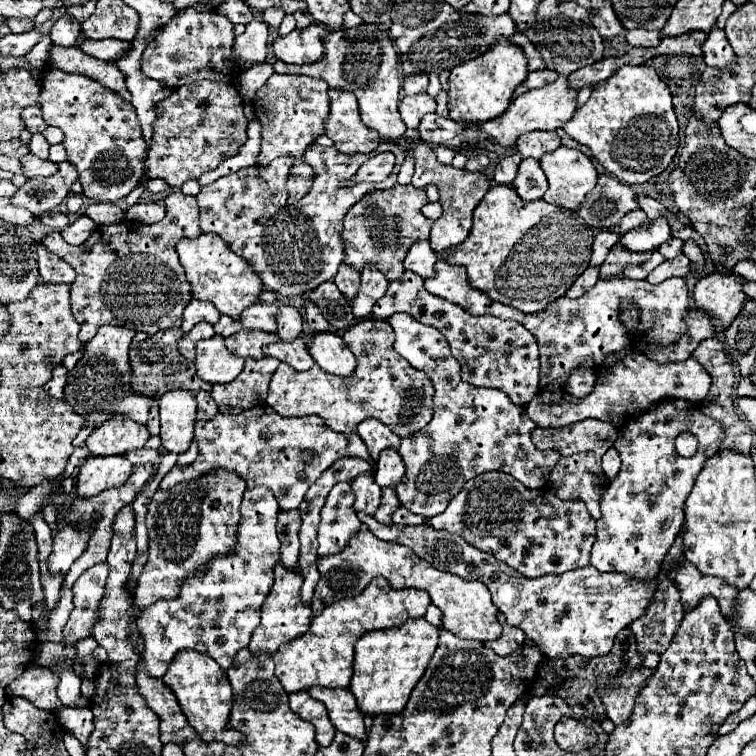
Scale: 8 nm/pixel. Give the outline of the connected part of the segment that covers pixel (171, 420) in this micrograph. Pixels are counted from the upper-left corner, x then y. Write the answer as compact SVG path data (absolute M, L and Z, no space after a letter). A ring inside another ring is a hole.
M169 391L159 399L161 441L169 453L185 453L193 441L195 397L189 391Z

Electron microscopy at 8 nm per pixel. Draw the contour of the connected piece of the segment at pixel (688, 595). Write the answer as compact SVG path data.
M685 561L683 565L677 565L669 577L681 589L681 601L685 605L685 611L695 607L705 595L713 595L719 601L721 613L729 617L733 603L735 603L735 597L739 593L739 591L735 591L735 587L727 585L719 577L701 575L689 561Z

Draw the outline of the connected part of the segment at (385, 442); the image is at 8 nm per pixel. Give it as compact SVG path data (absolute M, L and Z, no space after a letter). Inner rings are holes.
M365 419L357 427L357 435L365 441L371 459L375 461L383 449L399 449L399 437L381 421Z

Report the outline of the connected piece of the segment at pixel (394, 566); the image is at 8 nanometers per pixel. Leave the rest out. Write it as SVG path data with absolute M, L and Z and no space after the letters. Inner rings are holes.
M361 525L359 533L339 555L321 557L319 573L321 573L321 581L317 583L315 595L311 599L311 609L315 613L333 601L359 595L371 583L371 579L383 575L393 589L403 589L403 587L425 589L431 595L431 601L443 611L443 627L455 633L457 637L489 641L501 635L501 625L495 617L497 607L491 601L489 589L481 581L467 581L467 579L461 579L459 575L439 571L431 567L431 563L423 561L421 557L415 557L411 549L373 537L367 525Z

